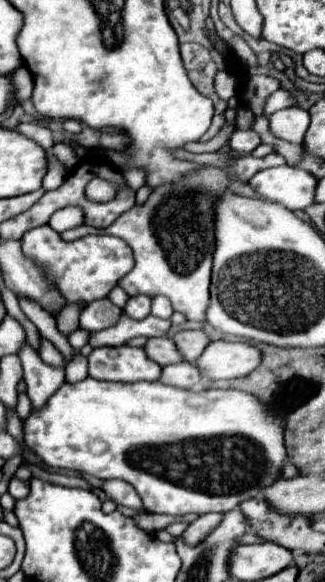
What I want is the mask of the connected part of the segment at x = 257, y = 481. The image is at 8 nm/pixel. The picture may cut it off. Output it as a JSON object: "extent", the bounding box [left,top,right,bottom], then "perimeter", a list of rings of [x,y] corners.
{"extent":[23,376,287,516],"perimeter":[[[89,376],[81,382],[75,382],[75,384],[65,382],[47,400],[47,404],[43,408],[31,410],[31,414],[23,422],[23,440],[45,464],[79,470],[79,472],[97,476],[101,480],[121,478],[137,490],[137,494],[143,500],[143,508],[147,512],[171,514],[171,516],[183,516],[183,514],[189,514],[189,512],[197,512],[197,514],[229,512],[229,510],[237,508],[237,504],[241,504],[247,498],[255,498],[261,488],[271,486],[279,478],[279,468],[281,468],[281,464],[287,456],[287,450],[285,450],[285,444],[283,444],[283,420],[273,416],[273,412],[269,412],[265,404],[259,404],[259,400],[255,396],[247,394],[247,392],[241,392],[241,390],[191,392],[191,390],[165,386],[161,382],[105,382],[105,380],[95,380],[95,378],[89,378]]]}

